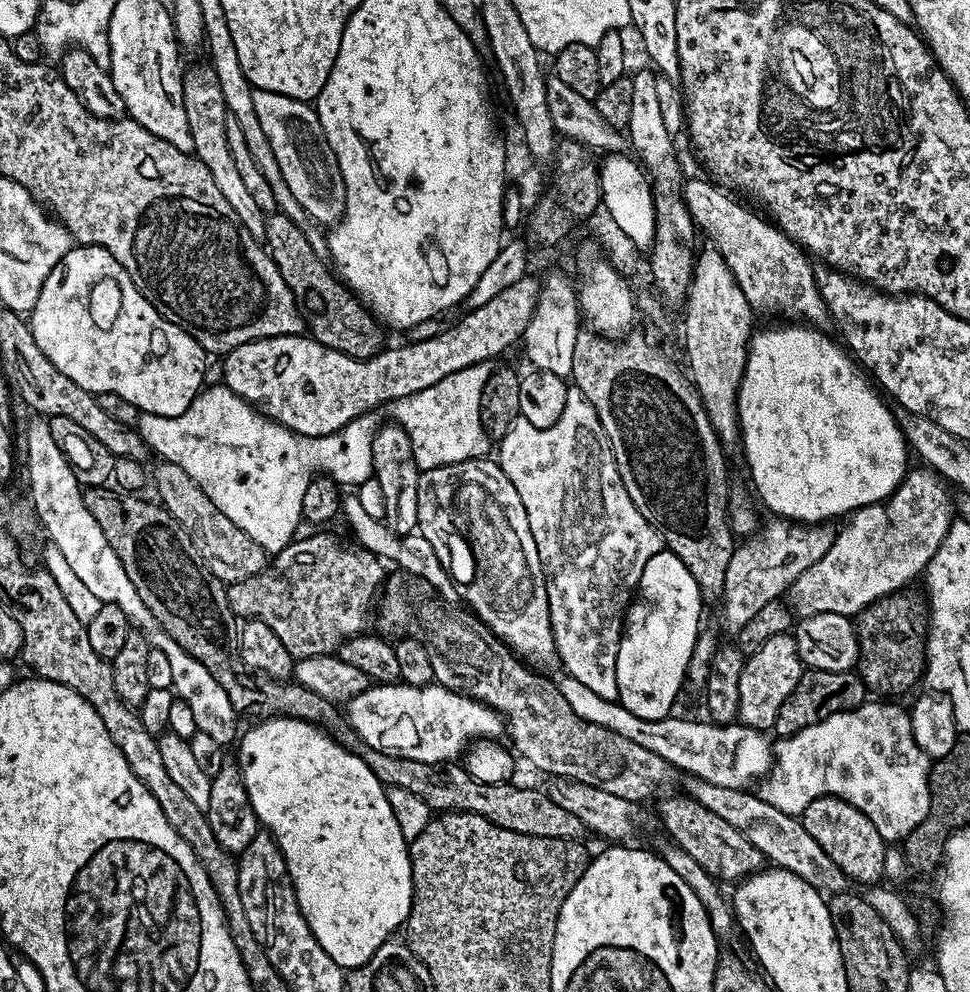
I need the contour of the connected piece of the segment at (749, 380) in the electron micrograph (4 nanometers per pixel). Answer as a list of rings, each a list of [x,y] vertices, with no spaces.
[[[792,322],[787,326],[789,328],[764,328],[761,332],[759,329],[753,335],[751,344],[748,345],[748,361],[740,383],[736,409],[740,415],[740,434],[742,445],[744,444],[744,456],[748,459],[749,470],[752,471],[750,484],[762,504],[762,499],[764,499],[765,506],[777,517],[787,518],[793,522],[803,522],[805,525],[832,522],[835,516],[844,518],[866,504],[879,504],[881,500],[887,500],[894,489],[904,481],[909,471],[910,449],[904,440],[904,431],[900,429],[900,423],[896,420],[895,411],[891,407],[888,409],[889,401],[881,395],[877,385],[869,379],[855,359],[835,339],[832,341],[826,333],[820,332],[824,330],[819,327],[805,326],[800,322]]]

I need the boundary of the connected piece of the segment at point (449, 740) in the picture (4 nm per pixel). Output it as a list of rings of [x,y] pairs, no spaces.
[[[403,682],[373,683],[365,692],[347,701],[346,708],[348,723],[367,747],[427,764],[459,761],[473,742],[496,740],[506,732],[504,718],[499,712],[486,707],[480,700],[435,682],[424,688]]]

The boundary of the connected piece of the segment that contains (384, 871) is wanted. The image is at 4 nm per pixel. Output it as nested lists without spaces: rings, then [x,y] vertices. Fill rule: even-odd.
[[[273,716],[261,719],[248,733],[241,735],[240,744],[240,773],[244,779],[246,792],[250,798],[250,806],[254,806],[254,814],[257,821],[278,842],[282,854],[286,858],[288,873],[292,875],[292,888],[296,891],[296,901],[322,950],[334,958],[336,965],[345,970],[351,970],[362,966],[387,940],[393,939],[396,927],[403,925],[410,914],[412,905],[412,860],[408,857],[409,841],[402,838],[402,830],[398,830],[398,818],[394,818],[394,810],[390,810],[390,802],[386,785],[379,780],[366,766],[366,762],[360,756],[354,755],[351,750],[345,748],[339,740],[333,738],[319,724],[311,724],[309,720],[295,720],[292,716]]]

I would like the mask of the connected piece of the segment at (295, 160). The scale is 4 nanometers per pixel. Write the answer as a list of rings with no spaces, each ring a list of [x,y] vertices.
[[[257,88],[254,91],[254,110],[274,150],[274,158],[278,158],[278,167],[282,169],[282,178],[286,178],[286,186],[290,186],[290,194],[298,198],[308,215],[321,226],[334,226],[343,220],[346,186],[338,170],[338,158],[334,158],[326,142],[315,107],[303,100]]]

